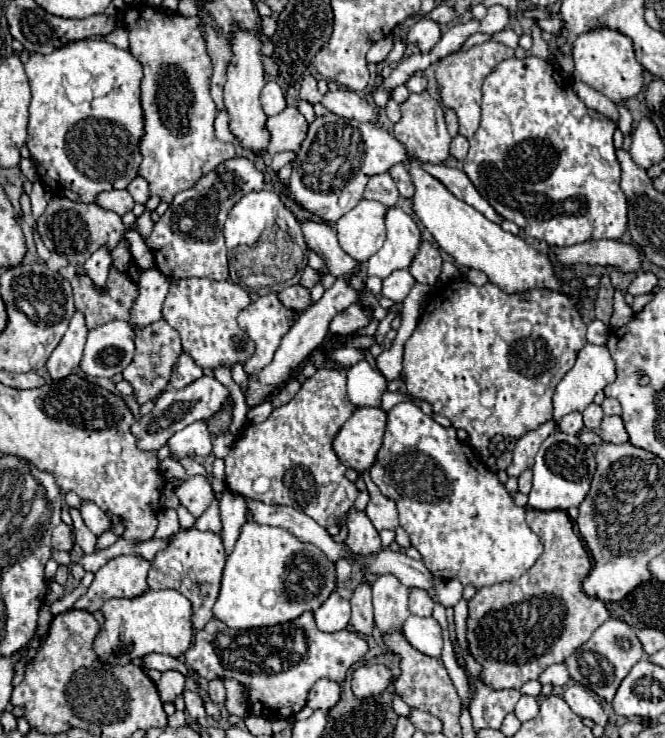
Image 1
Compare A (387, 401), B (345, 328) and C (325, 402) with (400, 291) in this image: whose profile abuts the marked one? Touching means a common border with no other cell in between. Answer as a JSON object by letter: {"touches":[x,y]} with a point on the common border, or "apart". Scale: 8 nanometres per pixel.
{"A":"apart","B":"apart","C":"apart"}

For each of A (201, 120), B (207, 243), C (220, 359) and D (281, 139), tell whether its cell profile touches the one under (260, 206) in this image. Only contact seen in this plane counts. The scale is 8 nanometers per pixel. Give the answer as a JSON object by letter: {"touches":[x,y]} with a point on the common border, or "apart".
{"A":"apart","B":{"touches":[223,227]},"C":{"touches":[238,284]},"D":"apart"}

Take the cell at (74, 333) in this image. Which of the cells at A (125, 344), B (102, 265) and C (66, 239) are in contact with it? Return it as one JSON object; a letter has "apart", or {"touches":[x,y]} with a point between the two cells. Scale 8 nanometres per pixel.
{"A":{"touches":[82,350]},"B":"apart","C":"apart"}

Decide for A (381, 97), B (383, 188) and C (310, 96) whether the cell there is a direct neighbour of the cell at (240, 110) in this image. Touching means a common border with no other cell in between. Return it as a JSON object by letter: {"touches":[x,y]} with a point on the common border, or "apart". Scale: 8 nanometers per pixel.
{"A":"apart","B":"apart","C":"apart"}

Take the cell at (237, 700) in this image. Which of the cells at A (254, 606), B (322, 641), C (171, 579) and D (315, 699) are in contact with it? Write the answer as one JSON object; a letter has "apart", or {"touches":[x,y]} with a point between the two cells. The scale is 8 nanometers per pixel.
{"A":"apart","B":{"touches":[244,689]},"C":"apart","D":"apart"}

